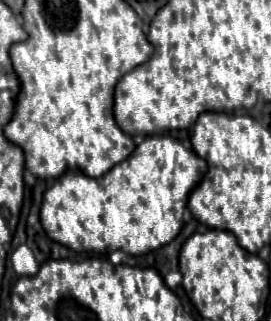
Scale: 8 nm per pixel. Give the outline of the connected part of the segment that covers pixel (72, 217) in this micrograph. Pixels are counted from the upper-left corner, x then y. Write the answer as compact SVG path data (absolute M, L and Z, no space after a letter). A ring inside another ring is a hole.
M150 135L146 137L130 155L130 161L122 161L112 167L104 177L92 179L80 171L66 171L54 185L44 193L42 201L42 227L48 237L74 251L92 251L100 255L110 255L112 251L124 251L130 255L146 255L154 249L168 245L182 229L184 209L188 205L188 195L192 187L204 179L208 165L194 151L184 149L182 143L170 135Z

